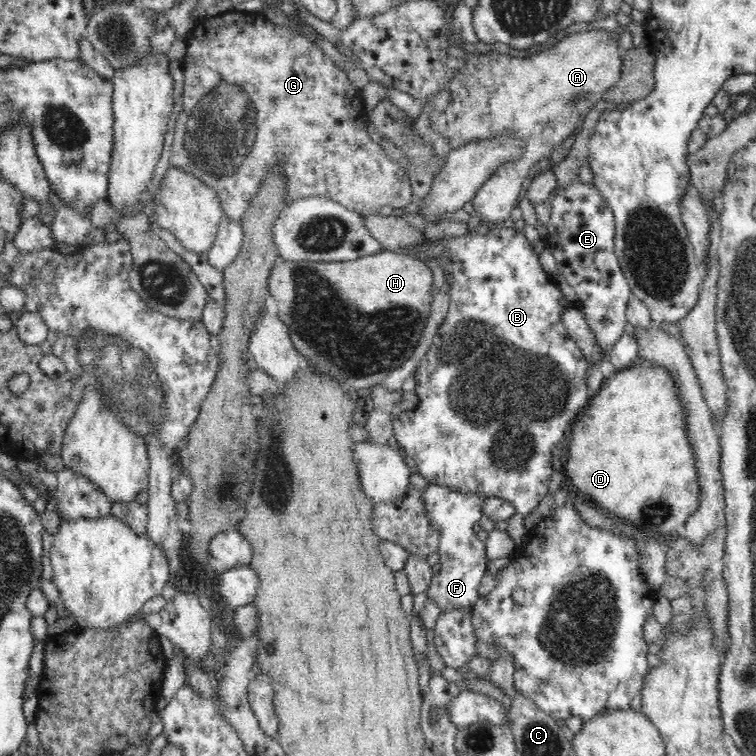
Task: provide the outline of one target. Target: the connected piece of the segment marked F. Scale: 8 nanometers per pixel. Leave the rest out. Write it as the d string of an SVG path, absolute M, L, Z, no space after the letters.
M440 485L426 487L422 497L431 526L438 529L438 554L441 564L439 574L434 575L430 588L426 590L427 600L436 603L440 612L447 612L448 609L470 610L480 598L478 588L488 566L486 543L476 535L480 518L484 516L482 502L486 497L462 493Z

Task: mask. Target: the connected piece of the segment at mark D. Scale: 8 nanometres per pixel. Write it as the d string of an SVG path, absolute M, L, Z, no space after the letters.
M646 361L640 365L632 365L618 370L613 377L605 379L602 389L591 398L588 407L572 425L572 437L568 444L569 451L563 460L563 474L566 478L564 487L569 487L572 491L583 494L583 496L590 499L594 506L608 512L610 517L620 517L620 519L624 519L628 523L634 523L644 533L655 536L674 533L676 528L686 525L688 518L700 506L700 483L698 483L695 453L686 428L687 413L685 412L680 392L675 386L675 379L669 374L666 367Z

